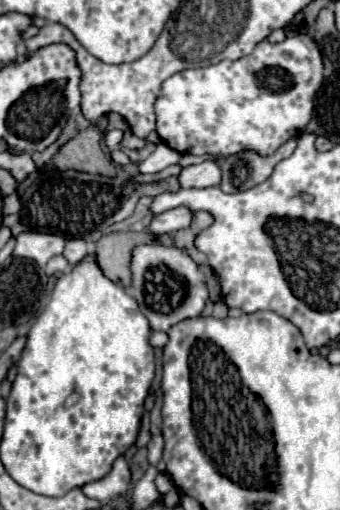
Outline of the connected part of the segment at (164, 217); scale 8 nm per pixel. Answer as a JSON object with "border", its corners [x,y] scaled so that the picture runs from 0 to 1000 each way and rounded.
{"border":[[[518,406],[500,414],[482,414],[476,422],[459,422],[447,429],[447,437],[435,441],[435,453],[453,461],[476,461],[476,457],[512,457],[529,449],[547,449],[559,441],[565,418],[559,410],[541,406]]]}

